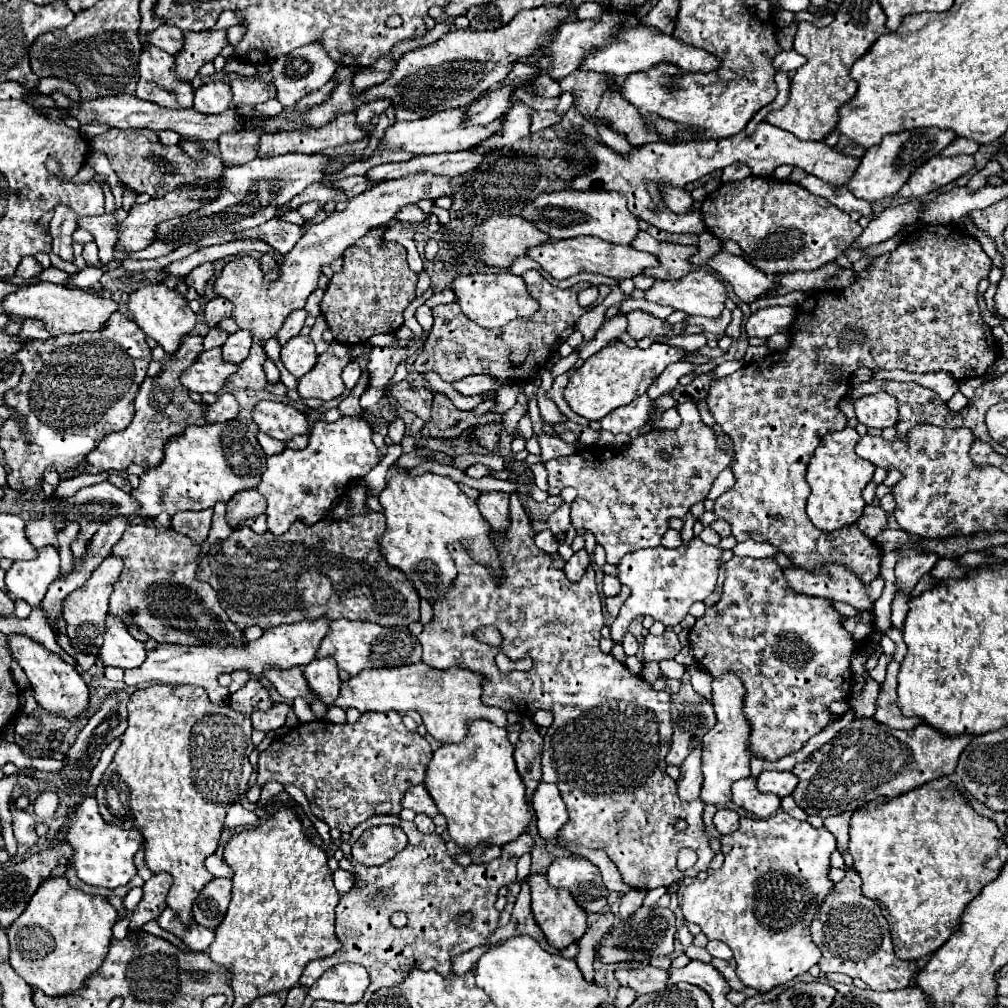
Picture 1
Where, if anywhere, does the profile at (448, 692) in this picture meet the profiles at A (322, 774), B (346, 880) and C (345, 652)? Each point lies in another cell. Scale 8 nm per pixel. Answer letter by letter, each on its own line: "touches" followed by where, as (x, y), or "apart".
A: touches (381, 711)
B: apart
C: touches (385, 667)

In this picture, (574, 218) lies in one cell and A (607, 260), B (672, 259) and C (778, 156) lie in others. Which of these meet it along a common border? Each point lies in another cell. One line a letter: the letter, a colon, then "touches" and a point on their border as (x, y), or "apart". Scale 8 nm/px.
A: touches (590, 235)
B: touches (635, 237)
C: touches (609, 191)

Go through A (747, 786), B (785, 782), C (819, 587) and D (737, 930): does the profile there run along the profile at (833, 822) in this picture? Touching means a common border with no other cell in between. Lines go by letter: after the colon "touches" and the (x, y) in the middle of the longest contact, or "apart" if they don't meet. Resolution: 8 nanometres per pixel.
A: apart
B: apart
C: apart
D: touches (832, 835)

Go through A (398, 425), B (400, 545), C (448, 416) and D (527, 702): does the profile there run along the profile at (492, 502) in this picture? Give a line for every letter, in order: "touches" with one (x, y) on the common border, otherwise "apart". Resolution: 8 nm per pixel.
A: apart
B: touches (482, 516)
C: apart
D: touches (507, 517)

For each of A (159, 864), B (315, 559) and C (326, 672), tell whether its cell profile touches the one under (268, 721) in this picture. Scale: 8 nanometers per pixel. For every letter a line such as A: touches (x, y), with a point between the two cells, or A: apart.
A: touches (251, 723)
B: apart
C: apart

